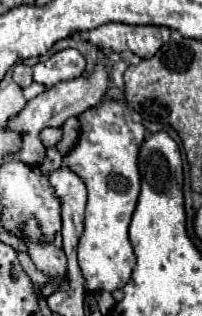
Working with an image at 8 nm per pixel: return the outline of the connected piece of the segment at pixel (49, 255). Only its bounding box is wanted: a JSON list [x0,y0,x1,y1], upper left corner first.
[26,220,68,296]

